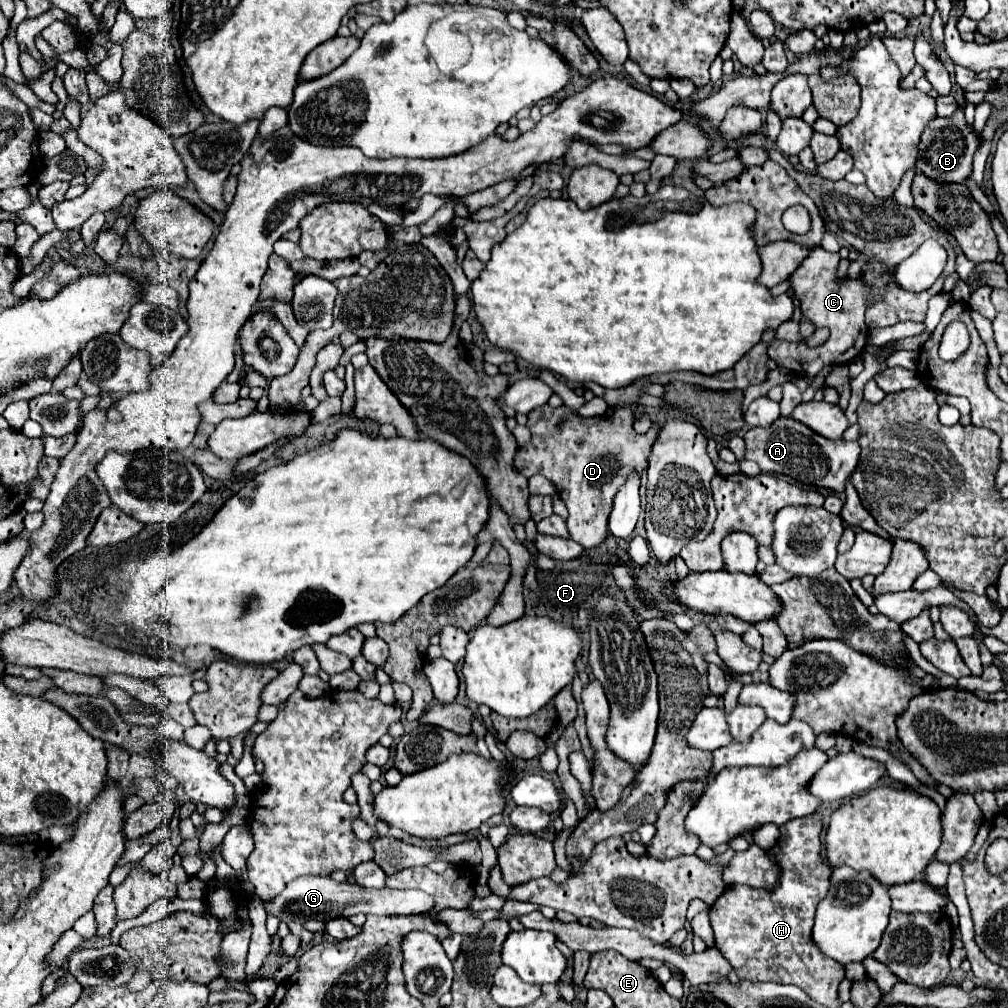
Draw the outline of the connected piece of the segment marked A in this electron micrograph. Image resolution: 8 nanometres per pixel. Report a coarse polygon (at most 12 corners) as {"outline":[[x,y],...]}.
{"outline":[[796,419],[744,435],[762,473],[844,493],[858,441]]}

